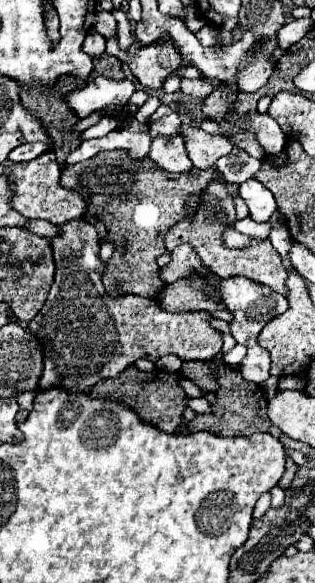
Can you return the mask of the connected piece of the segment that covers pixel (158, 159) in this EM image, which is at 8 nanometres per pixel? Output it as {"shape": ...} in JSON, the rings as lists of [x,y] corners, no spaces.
{"shape":[[[180,135],[174,137],[172,141],[166,141],[162,137],[152,139],[150,159],[170,173],[192,173],[194,171],[194,165],[188,159],[188,153],[184,149],[184,141]]]}

